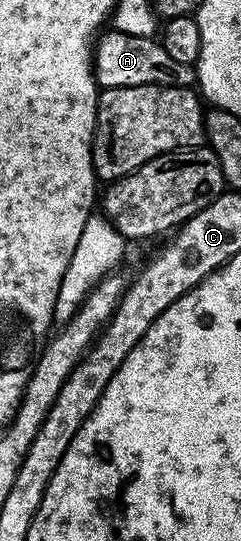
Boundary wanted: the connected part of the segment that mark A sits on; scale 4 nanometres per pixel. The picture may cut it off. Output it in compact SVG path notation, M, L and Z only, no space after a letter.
M109 28L95 42L93 77L101 90L139 84L192 87L197 82L197 68L194 64L179 64L179 60L174 60L156 37L128 35L127 32Z

